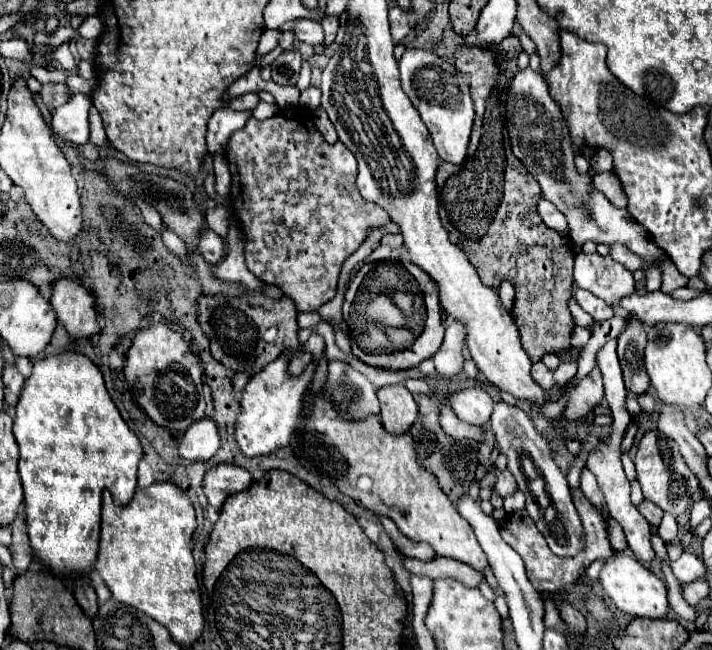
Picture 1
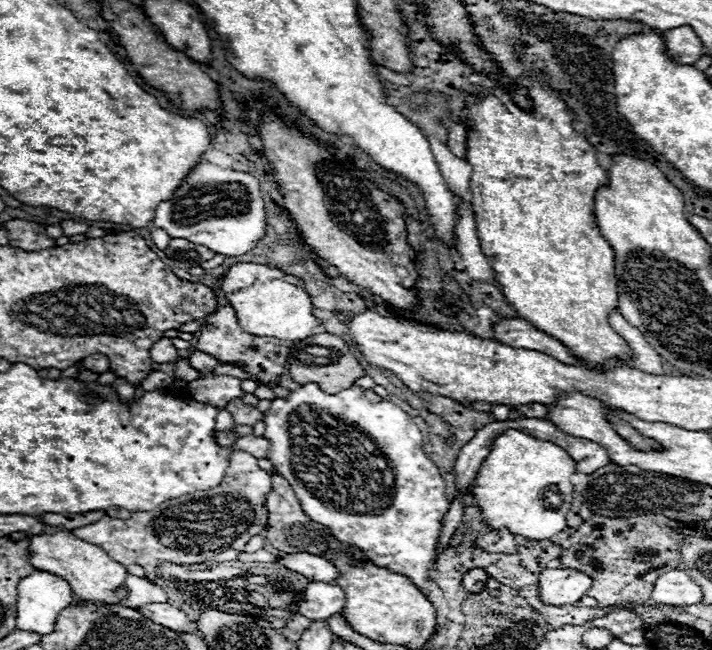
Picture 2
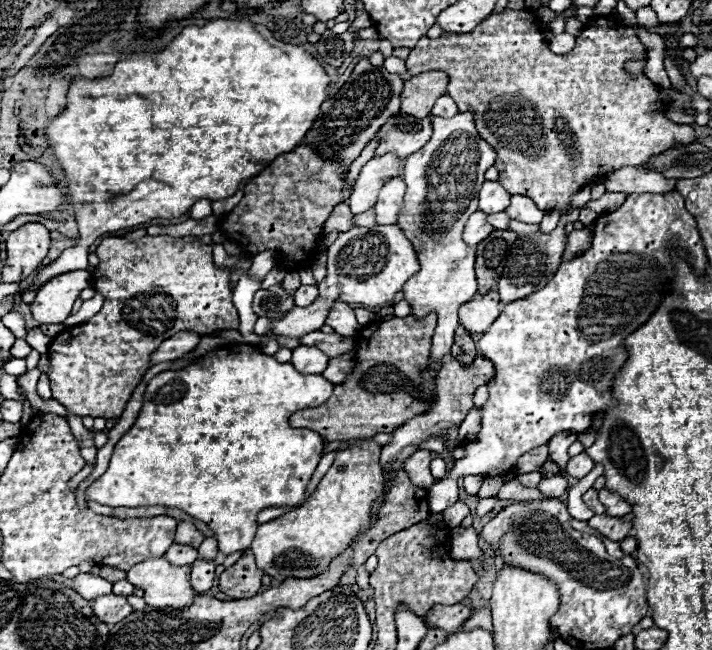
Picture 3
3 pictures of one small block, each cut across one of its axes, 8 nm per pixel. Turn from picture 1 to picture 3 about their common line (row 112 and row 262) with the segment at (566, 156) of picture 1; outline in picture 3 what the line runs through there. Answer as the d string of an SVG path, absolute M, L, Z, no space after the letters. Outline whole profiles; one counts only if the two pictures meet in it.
M560 224L556 226L556 230L552 230L548 234L530 232L524 238L516 238L516 242L510 248L502 278L498 282L498 294L500 294L502 304L510 304L514 300L520 300L520 298L544 288L552 280L552 274L556 274L556 270L562 262L566 240L568 240L568 234L566 234L564 226L560 226Z

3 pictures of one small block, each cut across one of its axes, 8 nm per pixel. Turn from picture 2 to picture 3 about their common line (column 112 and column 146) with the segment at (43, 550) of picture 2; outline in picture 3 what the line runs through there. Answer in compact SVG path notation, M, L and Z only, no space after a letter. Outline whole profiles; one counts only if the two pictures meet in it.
M150 558L132 566L128 582L144 590L144 600L152 608L184 608L196 596L190 584L190 568L174 566L166 558Z

